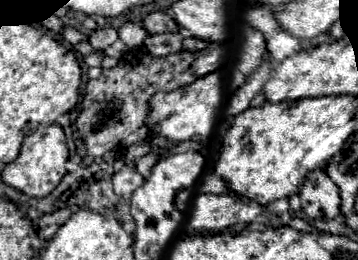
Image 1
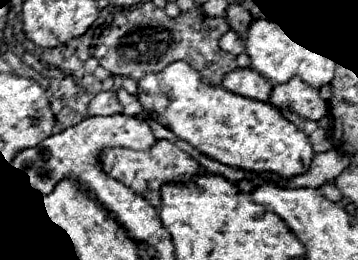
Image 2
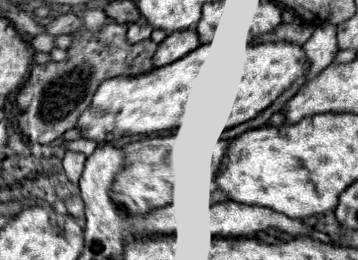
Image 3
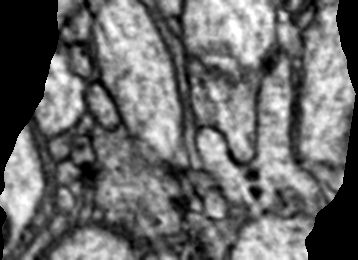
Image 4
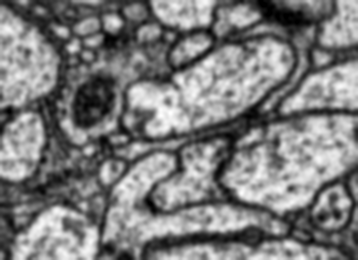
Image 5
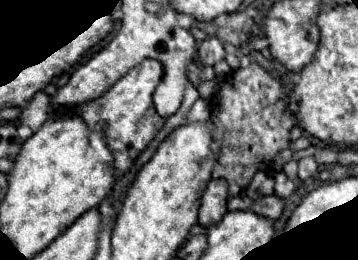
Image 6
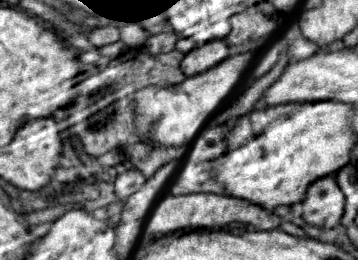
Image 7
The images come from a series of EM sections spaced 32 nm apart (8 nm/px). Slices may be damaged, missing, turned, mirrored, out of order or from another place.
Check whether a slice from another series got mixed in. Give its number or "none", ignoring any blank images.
none

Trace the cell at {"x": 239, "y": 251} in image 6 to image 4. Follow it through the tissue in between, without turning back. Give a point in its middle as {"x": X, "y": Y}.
{"x": 57, "y": 97}

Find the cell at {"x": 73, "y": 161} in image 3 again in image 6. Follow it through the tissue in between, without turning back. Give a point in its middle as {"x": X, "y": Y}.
{"x": 210, "y": 49}

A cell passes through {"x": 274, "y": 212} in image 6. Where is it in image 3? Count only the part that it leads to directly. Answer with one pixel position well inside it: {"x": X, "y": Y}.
{"x": 121, "y": 11}

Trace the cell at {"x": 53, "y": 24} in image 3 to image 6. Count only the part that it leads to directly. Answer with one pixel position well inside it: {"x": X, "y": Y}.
{"x": 306, "y": 166}

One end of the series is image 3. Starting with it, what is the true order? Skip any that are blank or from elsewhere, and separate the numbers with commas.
3, 2, 5, 7, 1, 4, 6

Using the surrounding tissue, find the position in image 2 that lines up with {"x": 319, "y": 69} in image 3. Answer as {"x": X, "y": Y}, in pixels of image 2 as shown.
{"x": 307, "y": 183}

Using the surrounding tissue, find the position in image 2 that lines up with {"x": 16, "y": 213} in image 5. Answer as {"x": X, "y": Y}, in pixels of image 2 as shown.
{"x": 10, "y": 61}

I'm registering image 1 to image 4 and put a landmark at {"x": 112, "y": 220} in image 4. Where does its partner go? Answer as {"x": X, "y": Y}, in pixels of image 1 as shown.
{"x": 94, "y": 88}

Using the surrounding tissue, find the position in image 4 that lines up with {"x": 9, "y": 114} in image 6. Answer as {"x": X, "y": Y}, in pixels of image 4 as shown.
{"x": 307, "y": 16}

